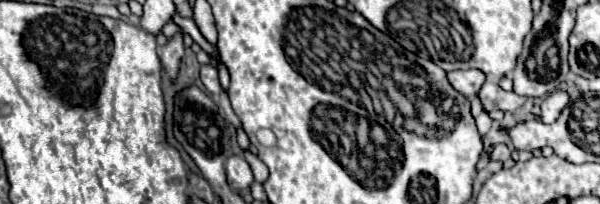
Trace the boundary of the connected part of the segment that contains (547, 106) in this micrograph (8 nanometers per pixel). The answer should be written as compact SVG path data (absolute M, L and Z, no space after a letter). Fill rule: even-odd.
M554 90L552 94L548 94L542 100L542 114L540 120L544 120L546 124L550 124L552 120L556 120L556 116L562 112L562 108L566 108L570 102L570 96L566 90Z

